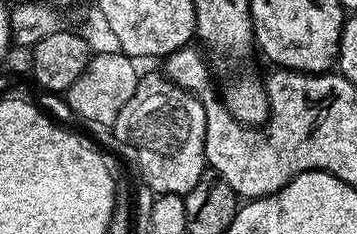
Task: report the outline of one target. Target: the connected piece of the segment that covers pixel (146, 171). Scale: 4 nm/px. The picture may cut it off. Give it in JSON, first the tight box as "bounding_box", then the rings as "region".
{"bounding_box":[110,72,206,194],"region":[[[159,72],[141,76],[140,85],[134,91],[134,99],[122,107],[118,119],[110,126],[124,157],[140,172],[140,177],[153,189],[153,194],[189,193],[206,173],[206,111],[193,93],[187,93]]]}

